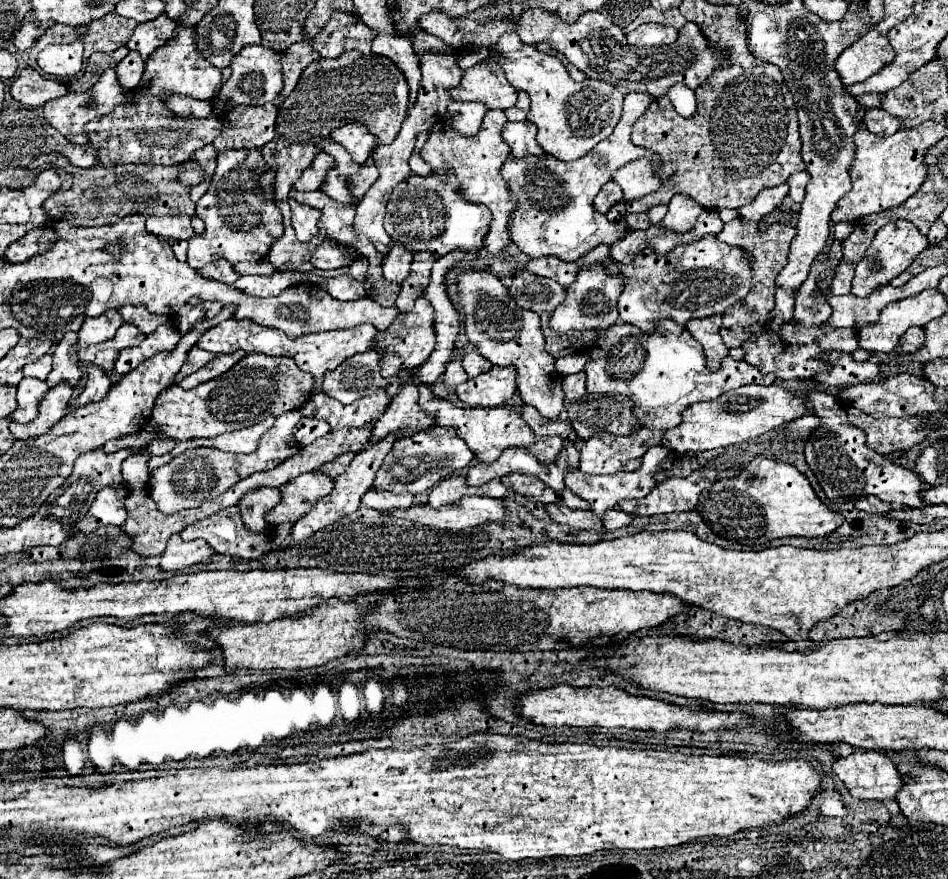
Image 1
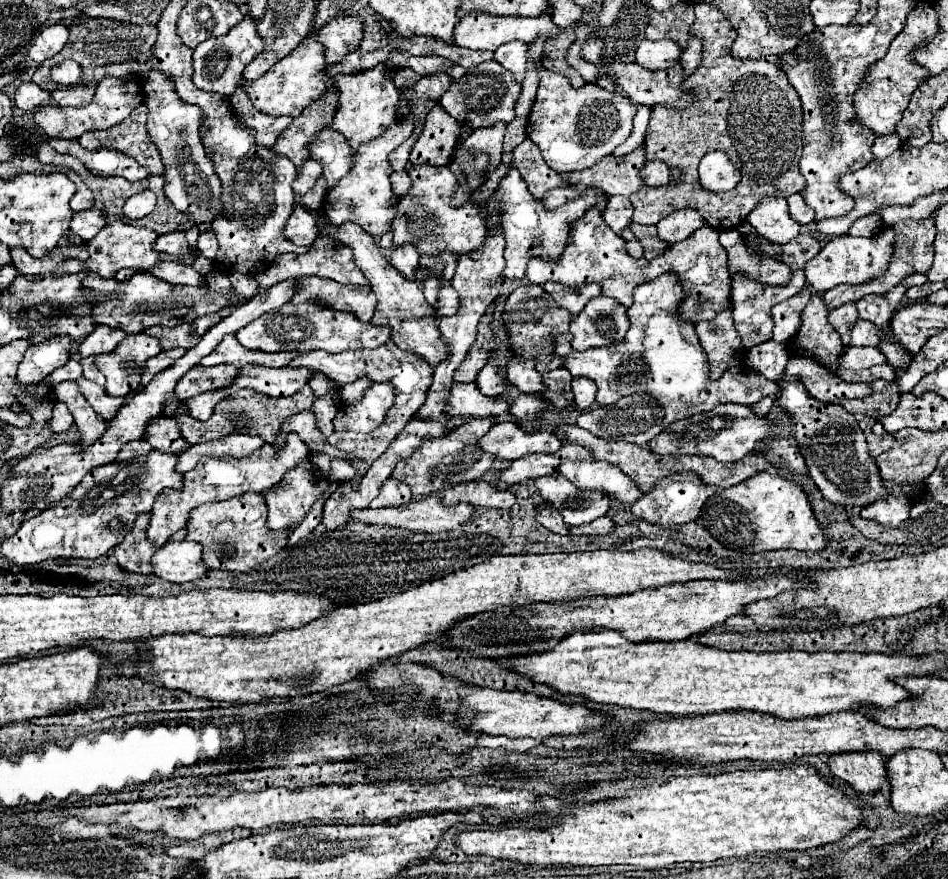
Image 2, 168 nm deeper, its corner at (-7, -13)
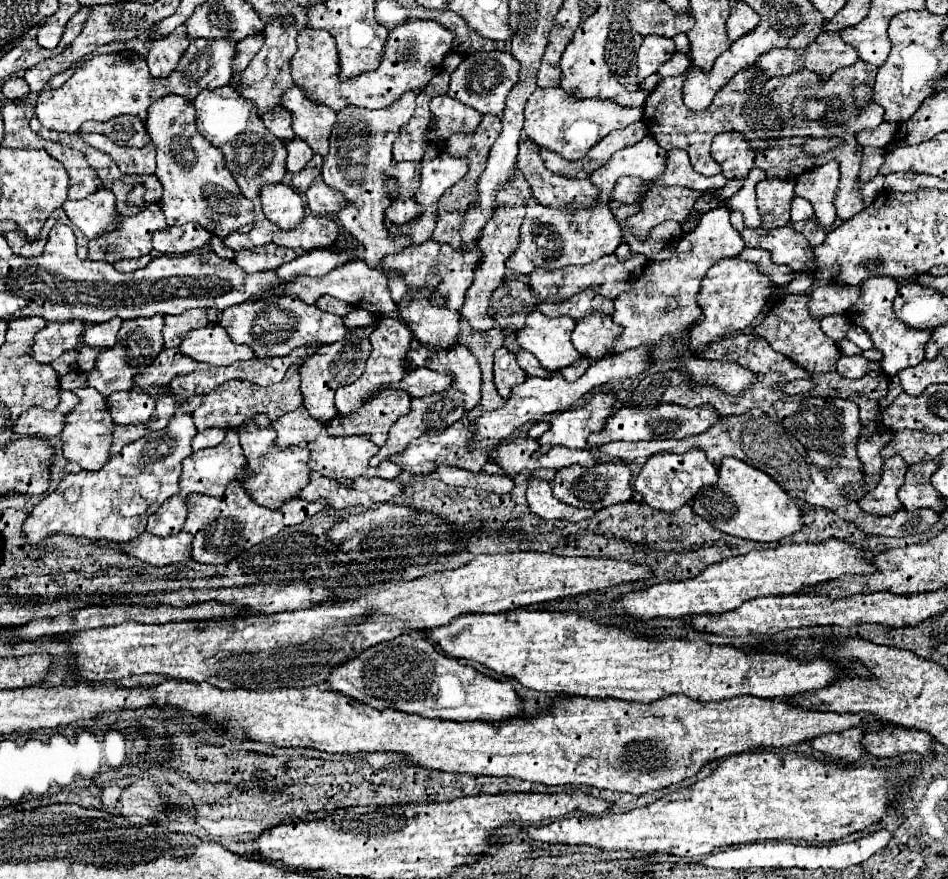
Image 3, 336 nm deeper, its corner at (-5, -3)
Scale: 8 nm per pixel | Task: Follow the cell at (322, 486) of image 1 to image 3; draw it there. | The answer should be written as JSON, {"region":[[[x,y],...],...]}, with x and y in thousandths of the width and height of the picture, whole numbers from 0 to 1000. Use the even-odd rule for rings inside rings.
{"region":[[[257,478],[257,487],[253,489],[253,505],[259,519],[262,535],[266,535],[266,542],[257,542],[253,546],[255,555],[264,560],[266,569],[281,578],[295,578],[302,569],[312,567],[314,560],[325,551],[327,546],[327,532],[325,532],[325,512],[316,507],[306,507],[302,512],[293,510],[287,498],[287,485],[274,487],[266,478]]]}

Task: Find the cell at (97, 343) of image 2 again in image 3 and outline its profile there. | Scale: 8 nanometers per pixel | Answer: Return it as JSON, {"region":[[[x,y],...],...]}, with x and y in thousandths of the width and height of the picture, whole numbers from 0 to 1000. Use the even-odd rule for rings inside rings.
{"region":[[[114,364],[110,369],[97,369],[89,375],[89,391],[93,394],[105,394],[105,396],[116,396],[122,391],[122,380],[127,375],[129,364]]]}

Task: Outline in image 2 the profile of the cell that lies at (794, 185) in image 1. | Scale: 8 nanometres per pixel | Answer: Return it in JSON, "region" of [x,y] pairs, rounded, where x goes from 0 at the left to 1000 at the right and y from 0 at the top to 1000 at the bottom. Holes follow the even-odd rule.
{"region":[[[840,218],[840,221],[835,221],[831,225],[831,234],[833,234],[833,243],[835,243],[835,248],[840,253],[844,253],[844,255],[859,253],[859,239],[854,234],[850,234],[850,230],[848,230],[844,218]]]}

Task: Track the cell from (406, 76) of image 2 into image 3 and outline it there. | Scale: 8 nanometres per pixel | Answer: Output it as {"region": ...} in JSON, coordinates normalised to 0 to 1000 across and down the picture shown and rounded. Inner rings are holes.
{"region":[[[435,20],[428,27],[411,34],[409,46],[405,50],[405,64],[397,80],[373,86],[371,91],[359,91],[359,71],[354,59],[354,46],[346,34],[316,34],[314,59],[308,66],[308,86],[310,96],[327,105],[329,114],[348,121],[352,127],[361,125],[367,118],[382,123],[407,123],[416,118],[428,102],[447,100],[464,80],[468,64],[477,57],[479,41],[466,27],[456,23]]]}

